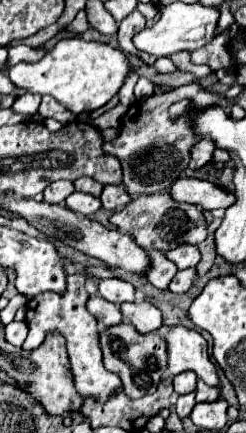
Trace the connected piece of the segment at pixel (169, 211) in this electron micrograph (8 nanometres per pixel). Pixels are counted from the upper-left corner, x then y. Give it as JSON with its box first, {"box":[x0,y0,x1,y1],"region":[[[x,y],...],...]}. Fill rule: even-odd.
{"box":[109,193,207,253],"region":[[[167,193],[139,195],[127,207],[113,213],[109,221],[119,231],[127,231],[145,251],[159,249],[159,251],[167,253],[183,243],[199,245],[207,237],[207,221],[205,221],[203,213],[195,205],[173,201]]]}

